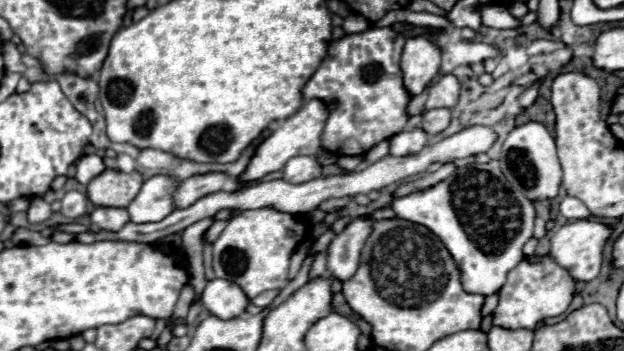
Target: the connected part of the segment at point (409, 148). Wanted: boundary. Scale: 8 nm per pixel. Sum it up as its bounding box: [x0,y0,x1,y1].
[390,128,428,156]

